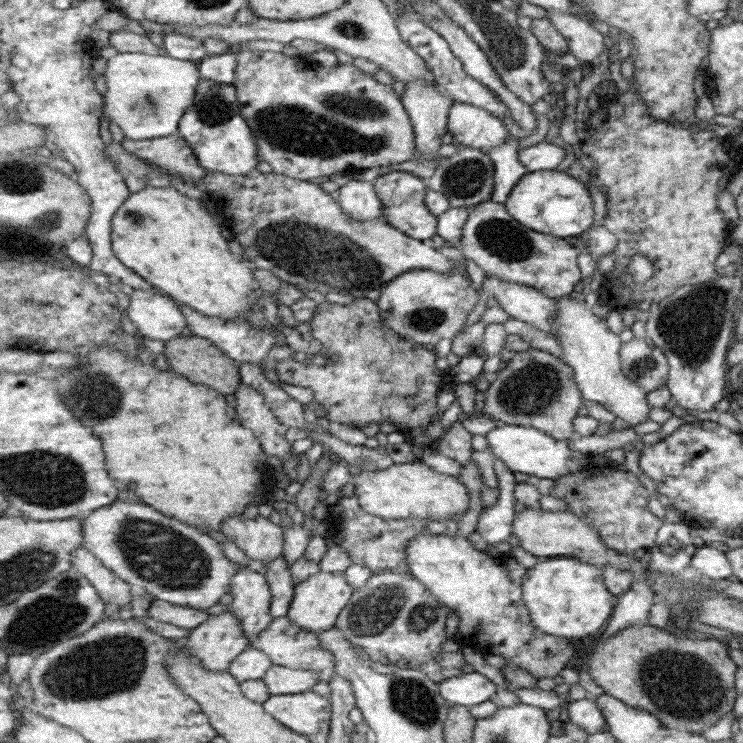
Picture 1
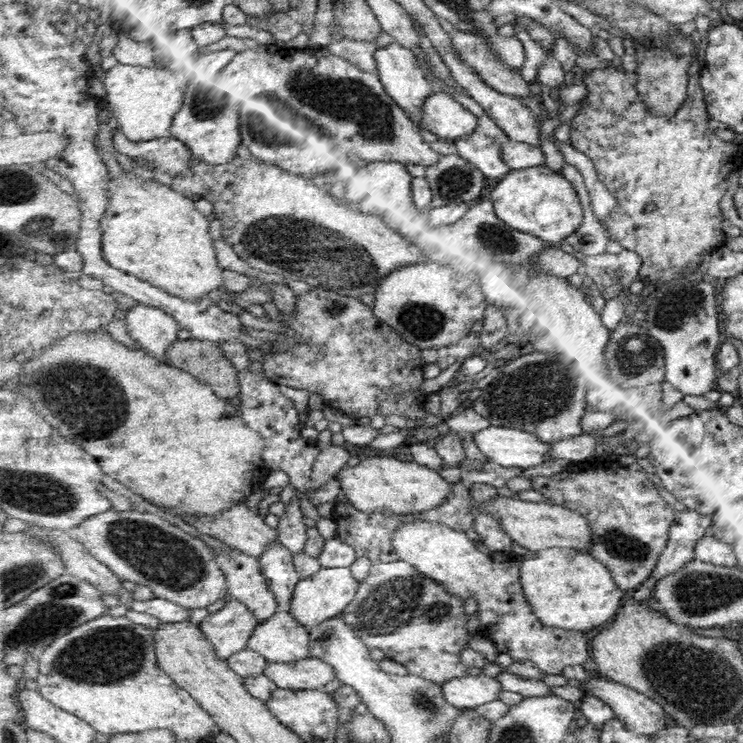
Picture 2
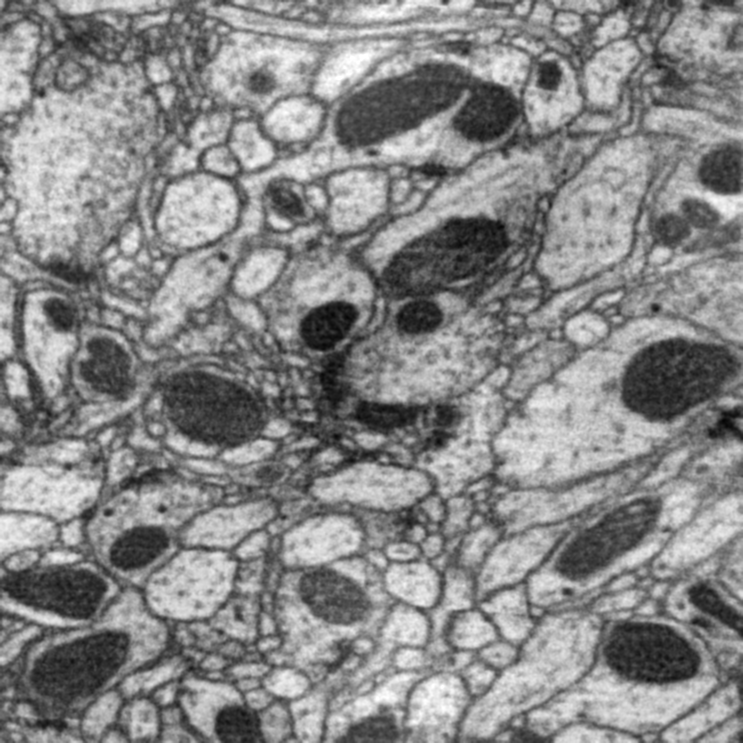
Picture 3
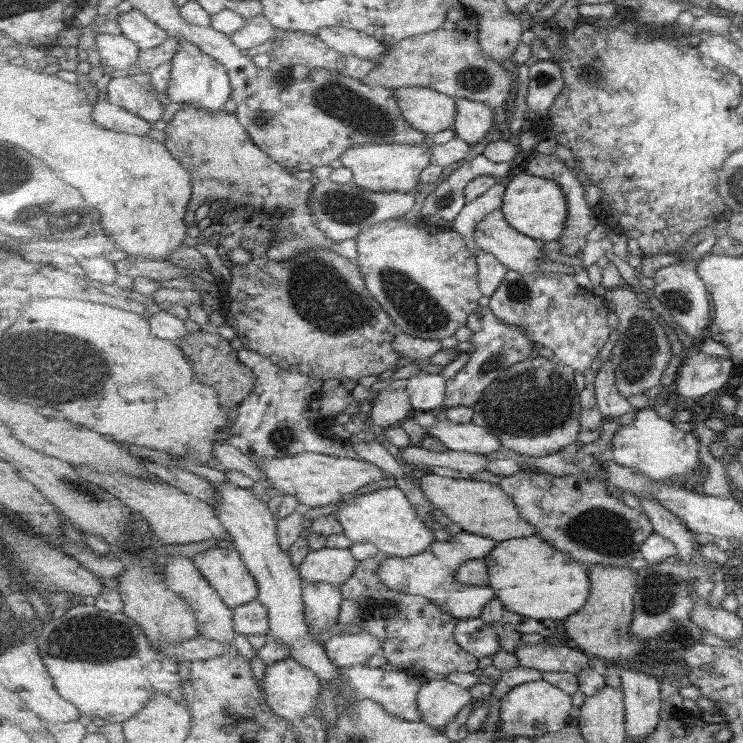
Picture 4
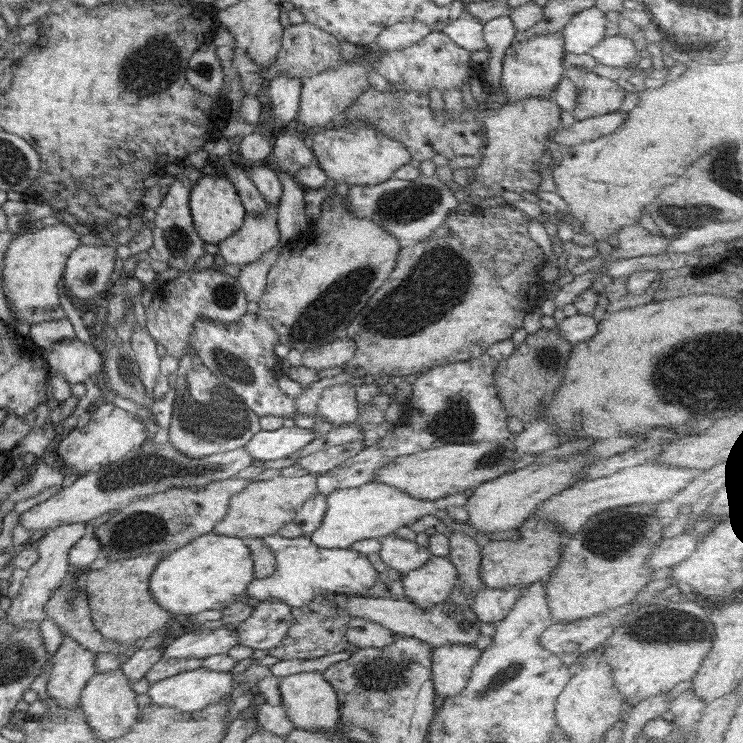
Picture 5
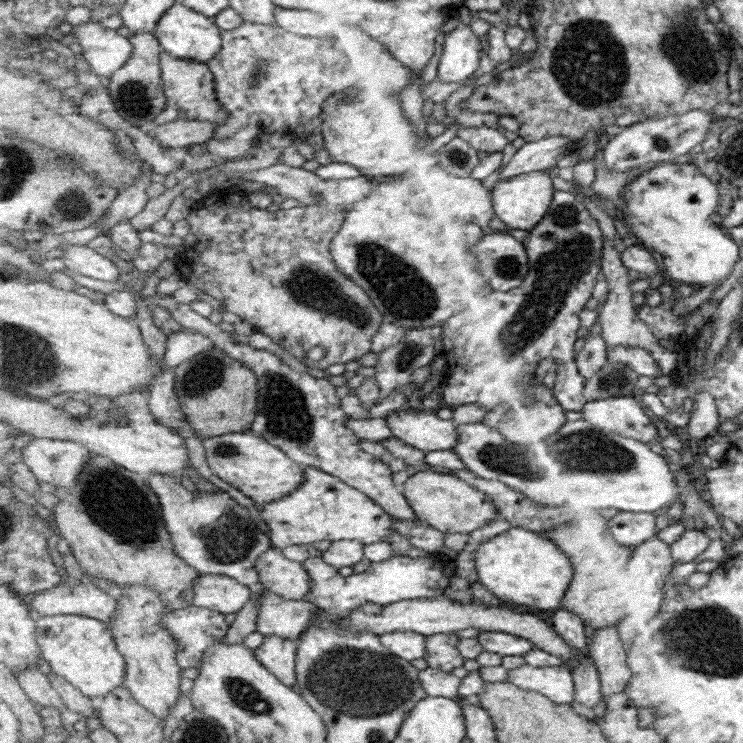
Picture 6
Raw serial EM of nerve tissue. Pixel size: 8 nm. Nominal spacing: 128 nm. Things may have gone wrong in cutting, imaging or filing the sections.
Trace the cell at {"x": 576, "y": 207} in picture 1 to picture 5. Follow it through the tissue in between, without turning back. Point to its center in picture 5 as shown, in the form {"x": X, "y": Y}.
{"x": 213, "y": 208}

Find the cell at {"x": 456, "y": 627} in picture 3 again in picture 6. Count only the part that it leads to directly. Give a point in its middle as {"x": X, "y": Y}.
{"x": 220, "y": 593}

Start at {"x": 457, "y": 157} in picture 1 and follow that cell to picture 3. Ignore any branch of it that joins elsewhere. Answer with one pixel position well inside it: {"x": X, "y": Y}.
{"x": 286, "y": 196}

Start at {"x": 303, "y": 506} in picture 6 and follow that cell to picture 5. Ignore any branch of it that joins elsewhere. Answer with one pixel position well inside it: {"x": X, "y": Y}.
{"x": 369, "y": 512}

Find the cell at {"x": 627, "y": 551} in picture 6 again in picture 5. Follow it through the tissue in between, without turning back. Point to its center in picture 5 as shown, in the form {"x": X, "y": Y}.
{"x": 115, "y": 592}

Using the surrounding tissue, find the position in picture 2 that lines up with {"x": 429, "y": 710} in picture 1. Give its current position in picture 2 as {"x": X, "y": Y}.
{"x": 438, "y": 711}

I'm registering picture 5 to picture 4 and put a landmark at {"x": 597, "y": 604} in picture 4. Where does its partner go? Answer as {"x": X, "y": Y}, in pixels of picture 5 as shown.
{"x": 130, "y": 606}

